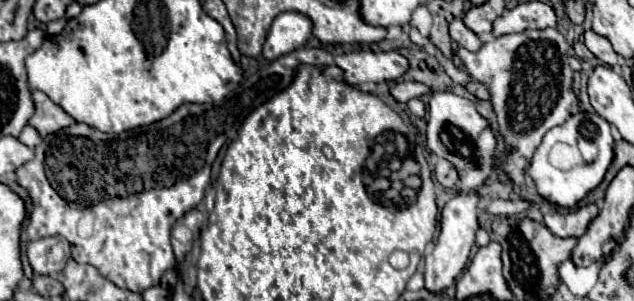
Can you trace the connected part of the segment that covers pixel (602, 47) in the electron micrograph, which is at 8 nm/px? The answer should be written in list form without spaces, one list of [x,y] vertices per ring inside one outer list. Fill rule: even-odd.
[[[588,29],[588,31],[584,31],[584,43],[586,43],[586,47],[588,47],[602,63],[606,63],[606,65],[610,65],[610,67],[618,65],[618,53],[612,49],[612,45],[610,45],[610,41],[608,41],[606,37],[602,37],[602,35],[594,33],[592,29]]]

